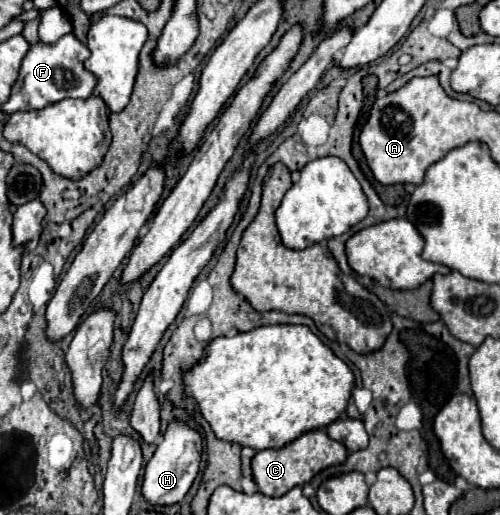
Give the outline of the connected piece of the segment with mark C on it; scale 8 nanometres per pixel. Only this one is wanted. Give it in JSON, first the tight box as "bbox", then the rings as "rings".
{"bbox":[252,429,348,497],"rings":[[[314,429],[314,431],[302,433],[300,437],[296,437],[294,441],[286,443],[280,449],[258,451],[252,459],[252,473],[254,473],[254,481],[256,481],[260,493],[264,493],[268,497],[280,497],[280,495],[288,493],[292,487],[308,483],[318,471],[322,471],[330,465],[342,463],[346,459],[346,455],[348,455],[348,451],[342,443],[328,437],[328,433],[324,429]]]}

